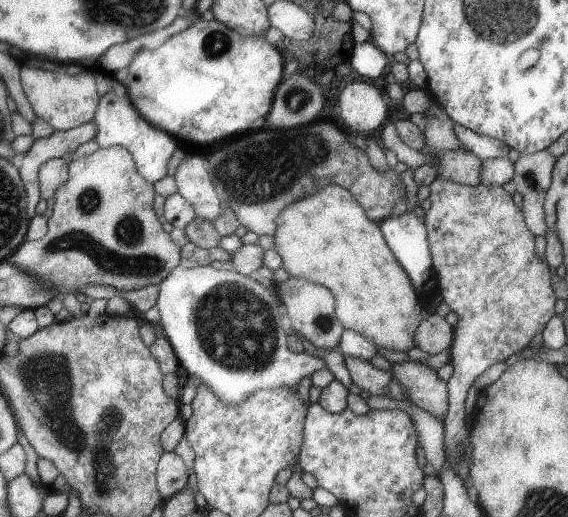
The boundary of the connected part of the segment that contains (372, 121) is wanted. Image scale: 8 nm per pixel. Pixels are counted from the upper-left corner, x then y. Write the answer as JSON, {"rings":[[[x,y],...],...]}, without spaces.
{"rings":[[[350,81],[338,97],[340,115],[353,133],[376,131],[388,117],[380,91],[366,81]]]}

